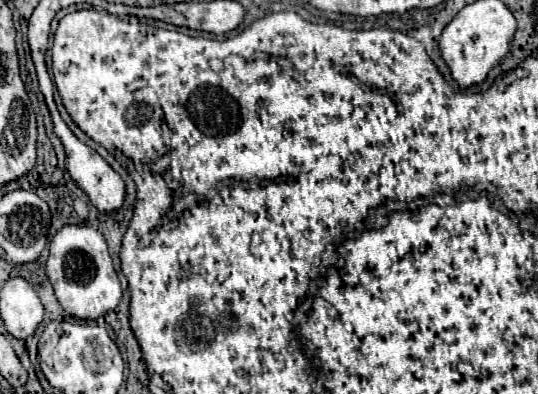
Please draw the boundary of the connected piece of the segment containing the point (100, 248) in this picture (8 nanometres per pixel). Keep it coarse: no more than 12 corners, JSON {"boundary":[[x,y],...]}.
{"boundary":[[63,226],[47,278],[63,310],[95,320],[121,302],[105,238]]}

